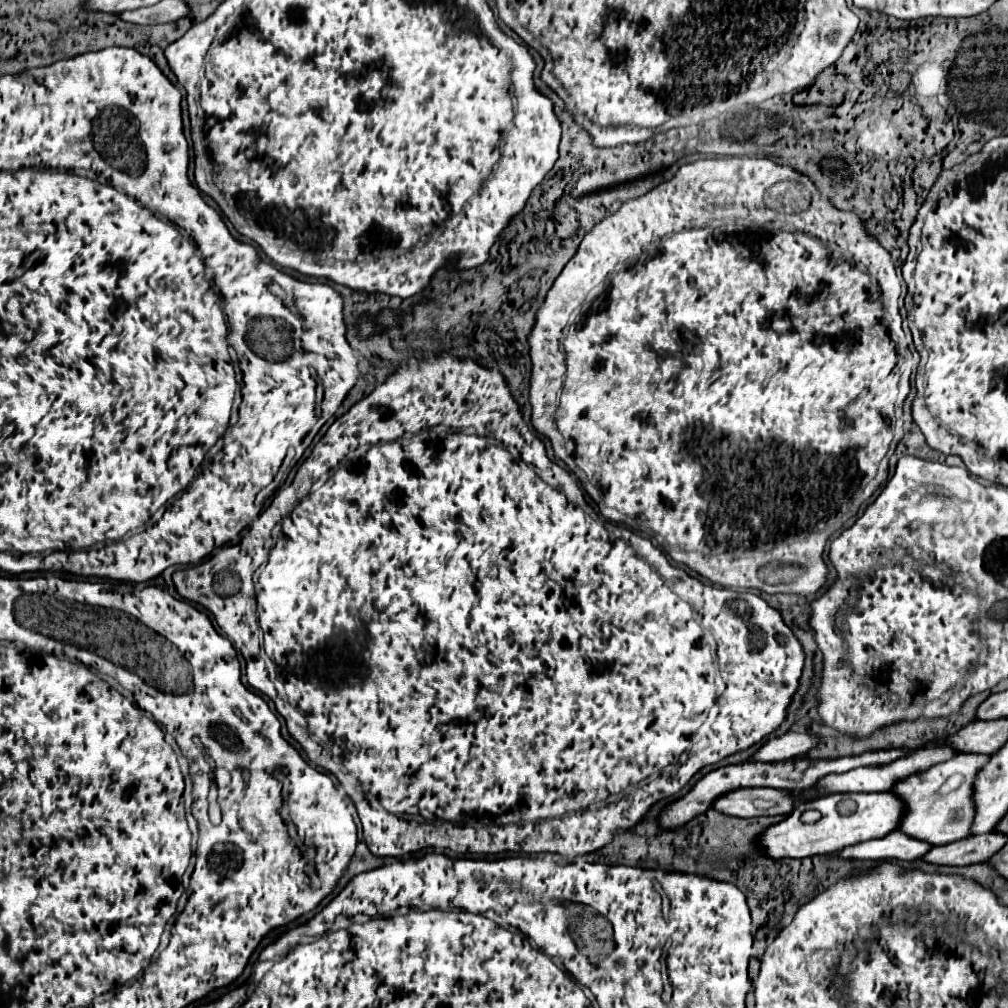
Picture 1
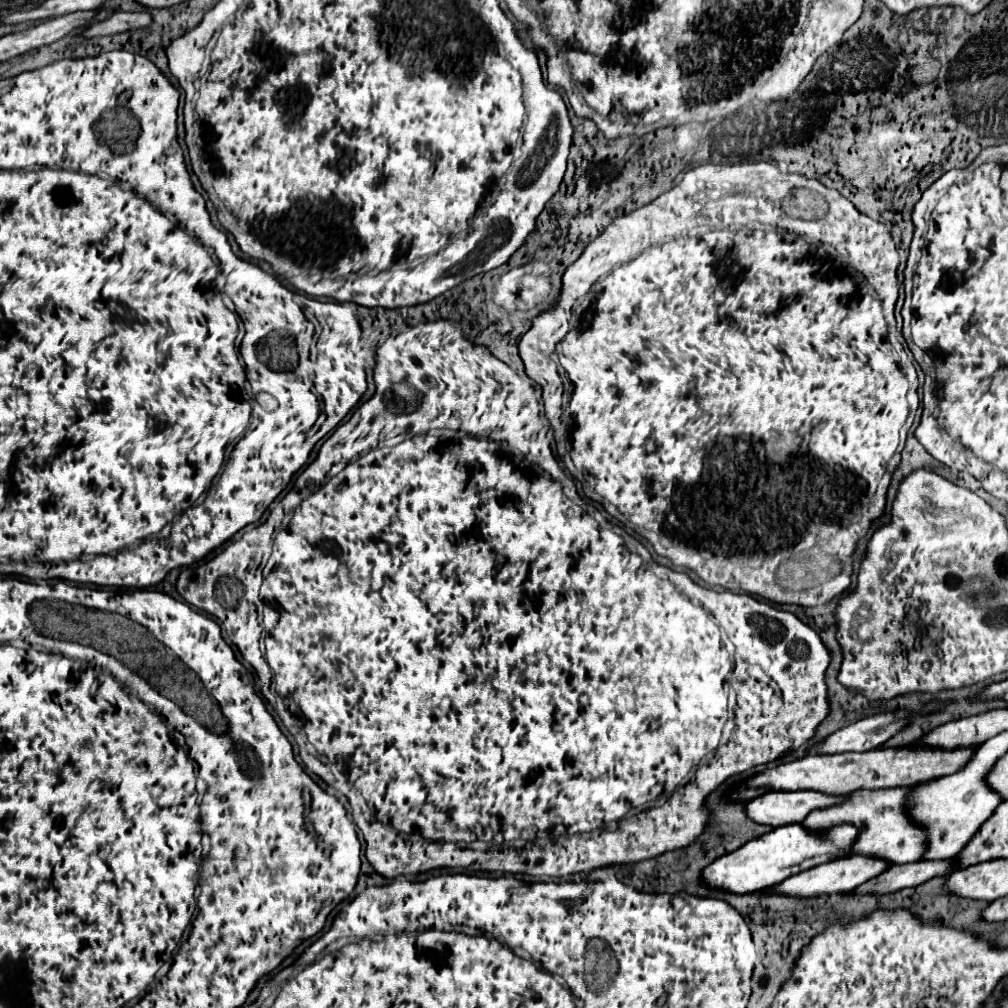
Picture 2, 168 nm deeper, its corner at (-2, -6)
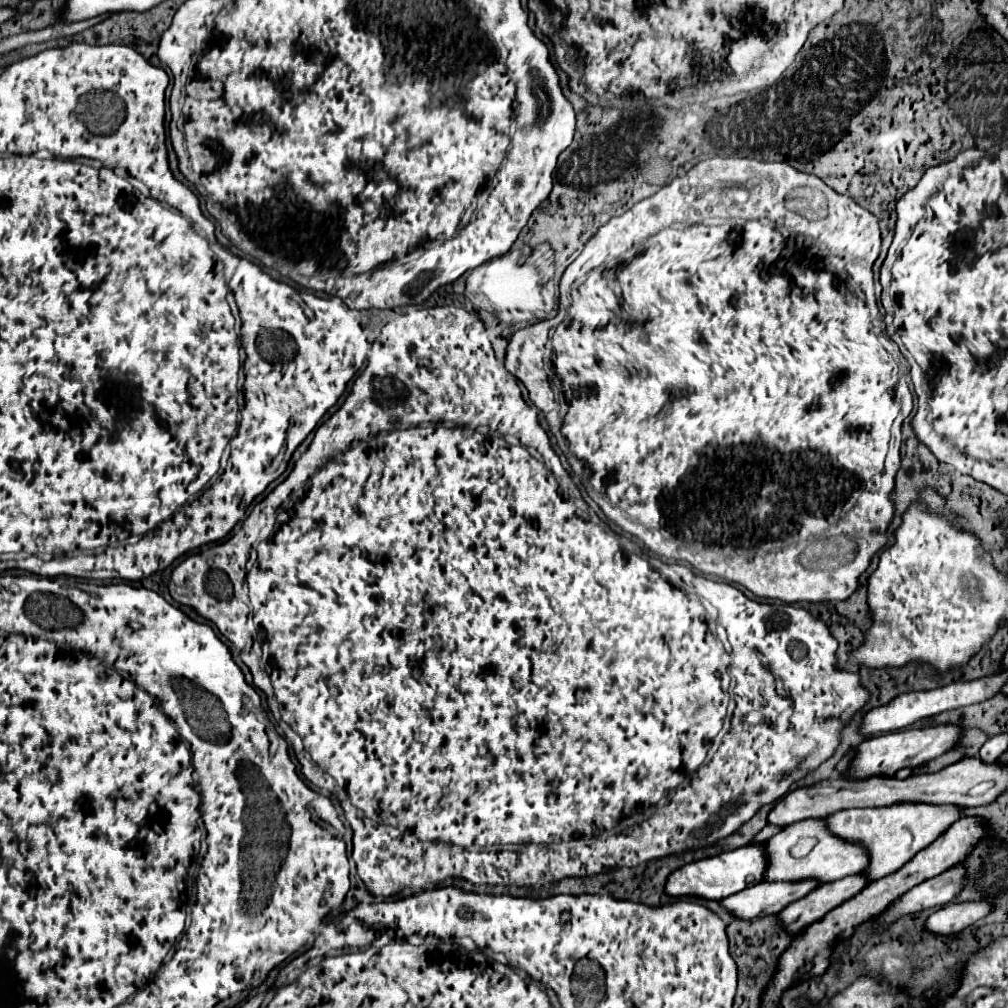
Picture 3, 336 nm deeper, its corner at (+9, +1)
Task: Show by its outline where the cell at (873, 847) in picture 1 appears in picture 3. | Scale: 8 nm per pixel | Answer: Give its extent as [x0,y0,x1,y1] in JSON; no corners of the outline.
[723,881,819,919]

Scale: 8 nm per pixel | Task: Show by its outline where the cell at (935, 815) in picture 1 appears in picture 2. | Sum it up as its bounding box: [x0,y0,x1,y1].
[804,788,924,864]

